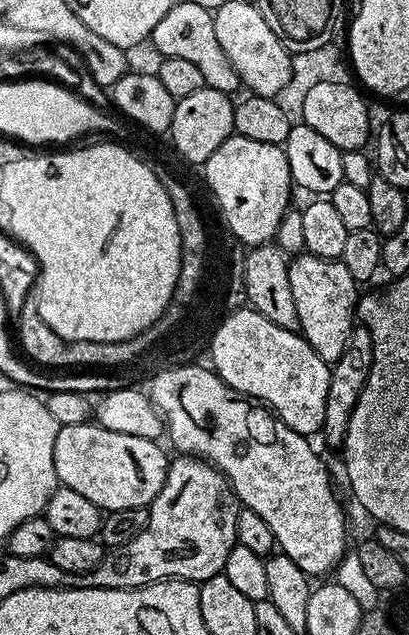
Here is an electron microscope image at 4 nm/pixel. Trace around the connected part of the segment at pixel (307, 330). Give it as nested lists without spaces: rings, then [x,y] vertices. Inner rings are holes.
[[[306,252],[300,253],[288,265],[289,288],[293,288],[293,300],[297,304],[299,330],[304,340],[329,364],[334,364],[347,348],[355,319],[355,277],[345,268],[342,260],[318,258]]]

